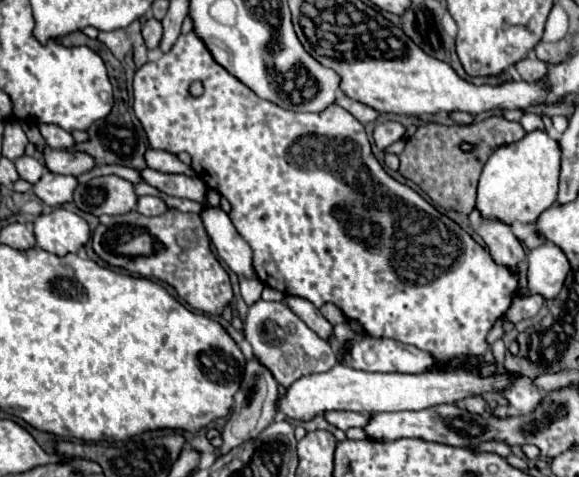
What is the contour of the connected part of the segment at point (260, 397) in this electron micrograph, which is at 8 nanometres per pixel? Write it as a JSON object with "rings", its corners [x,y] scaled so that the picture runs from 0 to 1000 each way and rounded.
{"rings":[[[430,751],[427,763],[423,763],[423,784],[420,784],[420,797],[416,797],[416,809],[406,826],[402,860],[396,868],[392,889],[385,893],[385,906],[382,906],[385,935],[378,935],[371,943],[371,952],[385,956],[399,939],[406,939],[406,935],[413,935],[427,922],[444,918],[451,910],[451,901],[458,901],[472,885],[472,876],[478,868],[478,847],[482,847],[482,805],[478,805],[478,797],[465,780],[465,771],[454,767],[444,751]]]}

